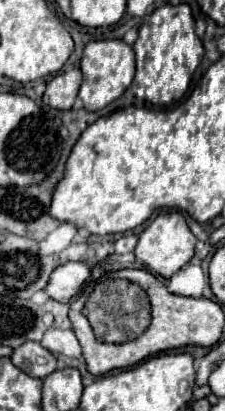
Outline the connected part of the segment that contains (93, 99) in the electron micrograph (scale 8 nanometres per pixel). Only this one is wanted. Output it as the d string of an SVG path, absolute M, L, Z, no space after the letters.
M98 40L98 42L86 44L82 64L80 64L84 82L78 94L84 102L84 110L96 112L108 106L110 102L114 102L116 98L120 98L134 78L134 68L136 68L134 50L124 40Z

